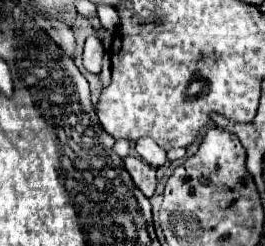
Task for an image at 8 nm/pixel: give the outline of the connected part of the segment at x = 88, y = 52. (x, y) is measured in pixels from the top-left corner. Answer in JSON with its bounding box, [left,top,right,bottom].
[83,36,103,74]

